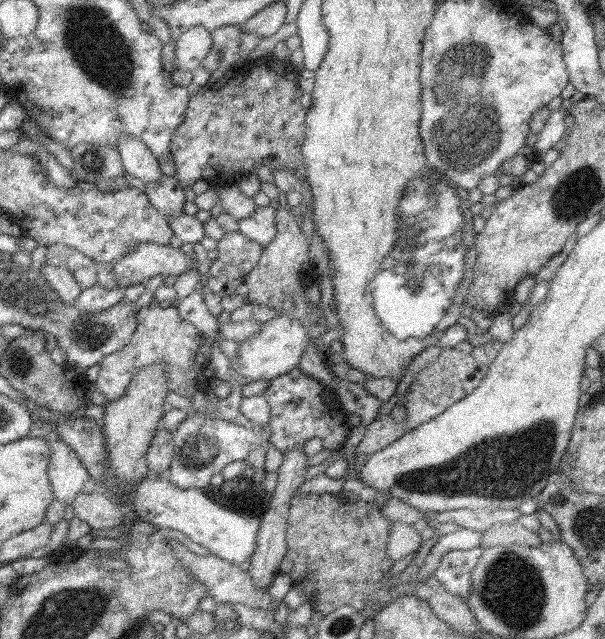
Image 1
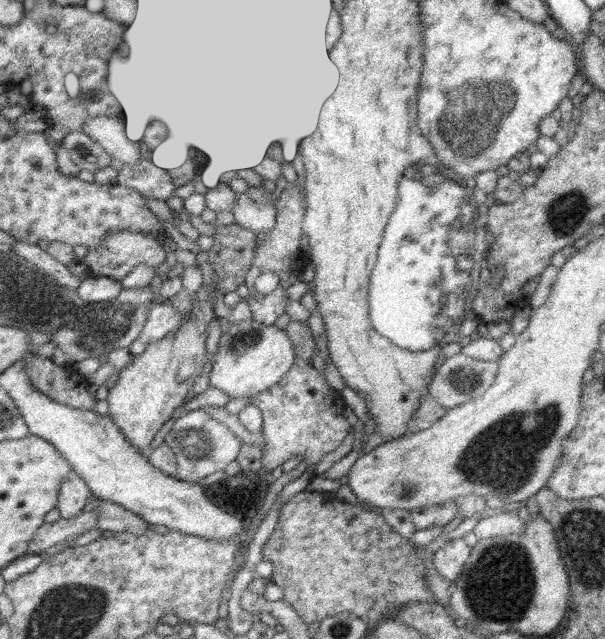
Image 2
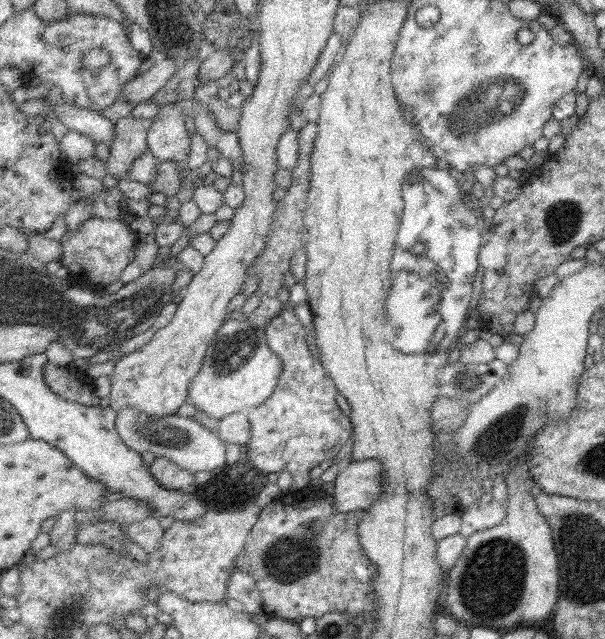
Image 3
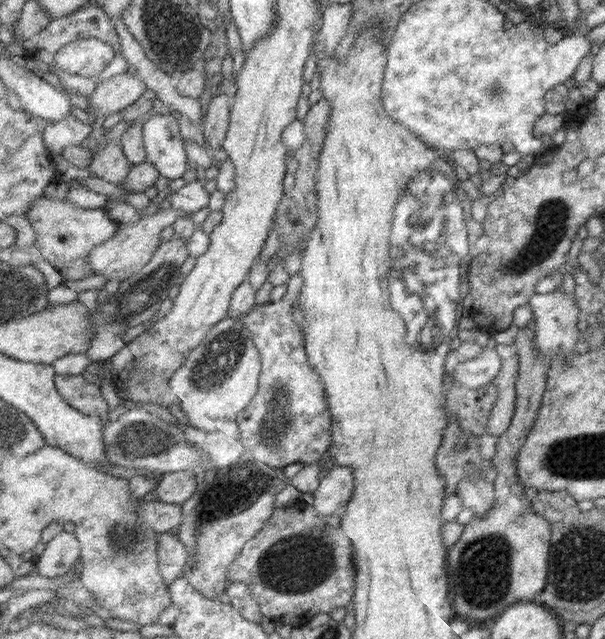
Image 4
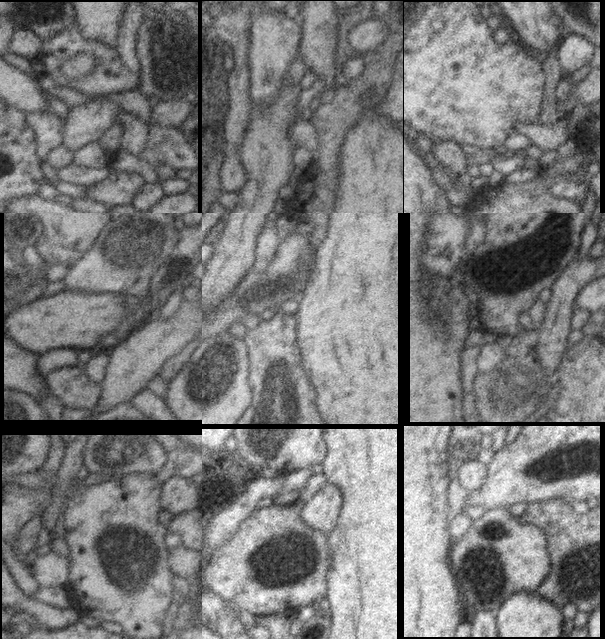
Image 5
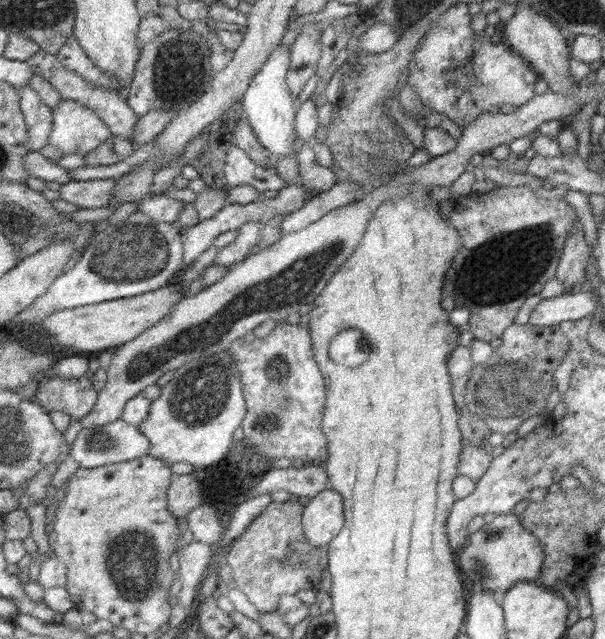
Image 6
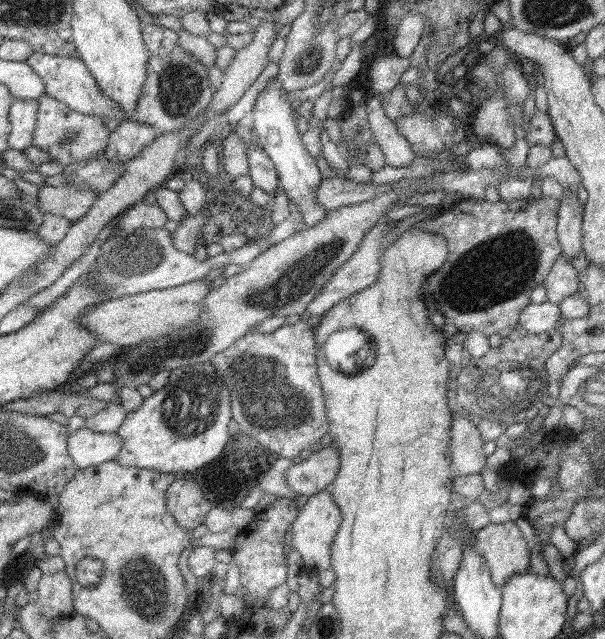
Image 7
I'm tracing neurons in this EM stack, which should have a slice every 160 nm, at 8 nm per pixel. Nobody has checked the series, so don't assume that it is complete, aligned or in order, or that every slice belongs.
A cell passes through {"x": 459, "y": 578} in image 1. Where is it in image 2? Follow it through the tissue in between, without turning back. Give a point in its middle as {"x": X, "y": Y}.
{"x": 449, "y": 561}

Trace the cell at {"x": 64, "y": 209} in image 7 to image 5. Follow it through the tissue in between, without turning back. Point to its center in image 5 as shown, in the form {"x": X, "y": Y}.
{"x": 121, "y": 189}

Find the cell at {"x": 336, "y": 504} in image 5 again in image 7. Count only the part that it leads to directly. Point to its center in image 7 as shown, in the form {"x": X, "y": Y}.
{"x": 312, "y": 532}

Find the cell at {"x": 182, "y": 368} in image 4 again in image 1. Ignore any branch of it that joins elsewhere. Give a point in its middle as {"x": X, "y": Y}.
{"x": 277, "y": 349}

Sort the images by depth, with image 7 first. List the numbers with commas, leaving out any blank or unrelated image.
7, 6, 5, 4, 3, 2, 1

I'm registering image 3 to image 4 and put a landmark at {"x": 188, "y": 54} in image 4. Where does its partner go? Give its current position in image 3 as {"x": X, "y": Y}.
{"x": 194, "y": 60}

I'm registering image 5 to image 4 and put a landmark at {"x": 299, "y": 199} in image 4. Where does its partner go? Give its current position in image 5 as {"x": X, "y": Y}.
{"x": 304, "y": 205}

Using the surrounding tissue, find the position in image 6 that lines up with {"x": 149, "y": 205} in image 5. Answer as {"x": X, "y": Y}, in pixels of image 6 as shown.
{"x": 153, "y": 203}

